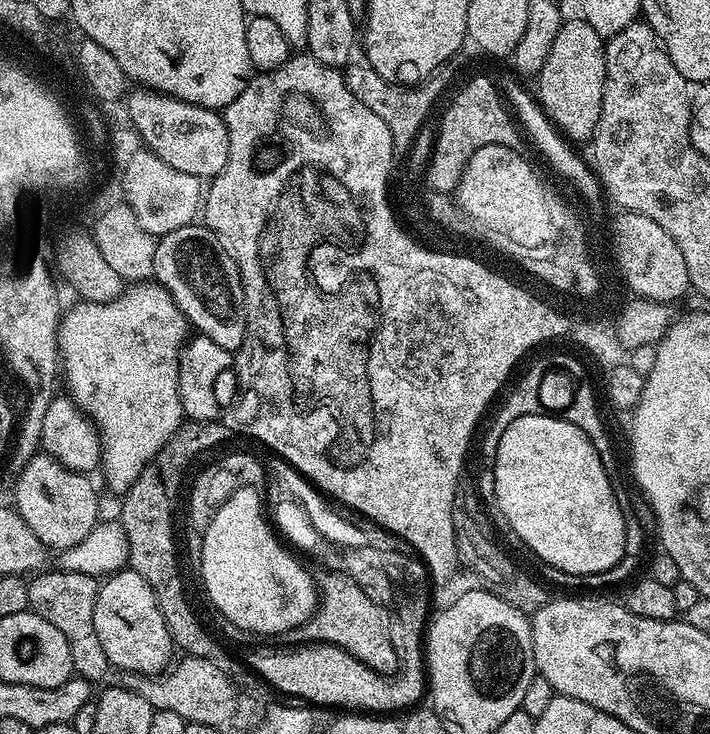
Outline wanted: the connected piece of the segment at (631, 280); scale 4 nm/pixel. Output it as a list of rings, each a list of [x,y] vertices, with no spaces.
[[[621,211],[619,215],[612,224],[610,242],[612,238],[612,248],[616,251],[615,267],[632,294],[659,304],[672,304],[689,295],[686,262],[682,258],[682,250],[678,250],[678,242],[674,242],[674,238],[670,238],[654,218],[646,218],[637,212]]]

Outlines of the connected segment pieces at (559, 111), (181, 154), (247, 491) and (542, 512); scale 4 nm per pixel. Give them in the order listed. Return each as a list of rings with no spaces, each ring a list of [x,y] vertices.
[[[565,19],[558,30],[558,38],[554,38],[554,47],[546,57],[546,66],[542,66],[538,79],[535,81],[535,95],[539,104],[549,119],[555,124],[557,131],[572,142],[591,141],[592,131],[598,126],[598,114],[602,114],[602,94],[606,82],[606,58],[604,57],[605,37],[600,36],[594,26],[590,26],[584,19]]]
[[[143,86],[127,93],[124,106],[128,108],[129,123],[145,146],[172,168],[201,180],[211,180],[225,168],[229,158],[229,131],[215,109],[182,102]]]
[[[243,488],[234,493],[214,514],[214,518],[203,529],[204,541],[200,544],[200,579],[207,603],[218,609],[234,626],[242,631],[261,636],[276,636],[291,628],[302,626],[314,614],[318,603],[318,589],[311,571],[307,572],[282,545],[276,541],[273,525],[264,521],[266,508],[260,505],[262,496],[255,488]]]
[[[556,414],[523,415],[511,422],[498,443],[496,464],[490,469],[496,504],[512,532],[552,568],[568,576],[596,576],[625,559],[627,530],[623,510],[590,438],[571,419]]]

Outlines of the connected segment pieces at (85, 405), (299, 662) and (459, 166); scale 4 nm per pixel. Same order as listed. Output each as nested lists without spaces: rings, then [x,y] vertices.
[[[136,282],[131,286],[125,287],[116,300],[102,302],[101,304],[90,304],[87,302],[77,302],[67,309],[59,318],[56,330],[56,346],[58,349],[58,360],[62,365],[62,384],[66,389],[67,395],[84,412],[84,415],[96,425],[100,434],[100,467],[99,471],[104,472],[104,480],[108,483],[108,488],[116,494],[123,494],[131,484],[138,478],[138,474],[144,472],[146,466],[155,461],[156,456],[166,446],[166,442],[171,438],[182,424],[186,417],[182,410],[182,402],[178,394],[178,362],[180,361],[180,350],[189,335],[190,325],[188,319],[178,310],[172,295],[166,291],[161,284],[155,282]]]
[[[352,548],[338,550],[333,559],[336,571],[343,572],[355,584],[362,586],[362,590],[366,590],[366,594],[370,594],[370,598],[390,614],[390,630],[400,671],[395,676],[383,676],[358,662],[354,654],[346,654],[346,650],[329,644],[277,649],[256,646],[248,656],[249,666],[274,691],[284,695],[281,697],[304,701],[312,706],[325,704],[328,708],[355,710],[363,714],[398,714],[394,712],[419,705],[420,695],[423,697],[426,692],[426,625],[430,620],[430,577],[423,560],[415,555]]]
[[[485,74],[470,79],[453,98],[450,106],[445,110],[441,122],[438,122],[437,137],[432,156],[426,167],[424,182],[427,182],[429,191],[439,192],[441,189],[451,189],[460,184],[461,174],[467,168],[474,150],[488,142],[506,143],[506,126],[512,114],[507,106],[497,83]]]

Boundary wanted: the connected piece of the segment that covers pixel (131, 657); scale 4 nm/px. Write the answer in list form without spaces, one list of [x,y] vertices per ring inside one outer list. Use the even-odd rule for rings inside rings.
[[[125,567],[123,570],[112,573],[100,584],[100,589],[94,602],[94,630],[98,633],[98,642],[102,642],[102,650],[106,650],[106,658],[113,669],[121,668],[124,674],[139,674],[154,676],[173,663],[174,645],[172,635],[162,618],[162,610],[156,601],[154,590],[134,569]]]

